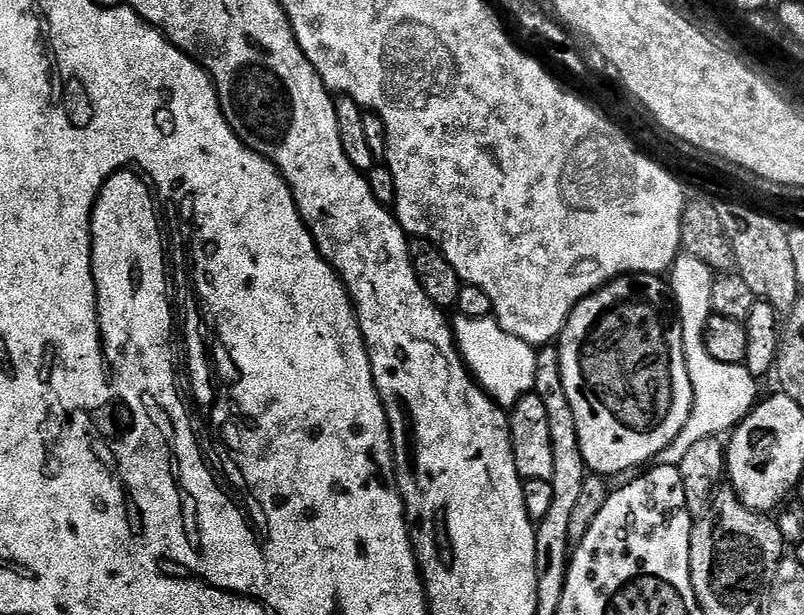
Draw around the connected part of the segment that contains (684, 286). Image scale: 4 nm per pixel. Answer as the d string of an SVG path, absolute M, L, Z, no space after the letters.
M687 254L677 256L670 269L670 277L672 276L670 296L680 317L686 370L690 374L690 386L694 390L694 402L690 410L690 418L686 426L682 426L682 434L678 434L678 438L674 438L674 442L670 442L670 446L666 446L666 450L662 450L662 454L658 457L659 463L666 466L680 465L682 458L686 458L687 451L695 443L711 436L719 437L720 432L731 433L758 403L757 377L752 376L750 370L743 364L714 362L714 358L710 358L710 350L706 350L704 345L704 327L714 315L710 302L713 275L710 266Z

